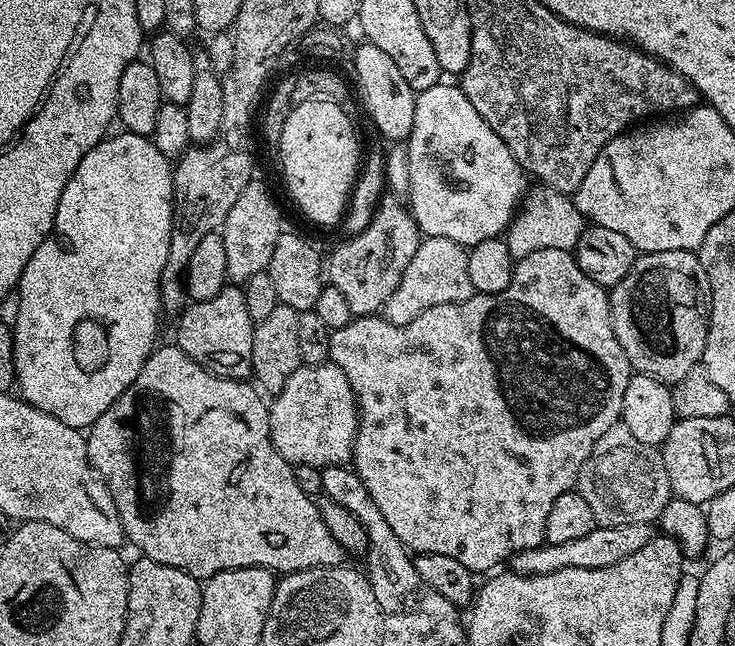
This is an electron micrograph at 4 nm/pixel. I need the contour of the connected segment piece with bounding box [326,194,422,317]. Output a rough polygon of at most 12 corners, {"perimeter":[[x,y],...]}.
{"perimeter":[[385,195],[326,260],[353,317],[379,313],[418,250],[411,211]]}

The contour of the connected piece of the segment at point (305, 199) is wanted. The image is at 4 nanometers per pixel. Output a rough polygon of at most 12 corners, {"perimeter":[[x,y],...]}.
{"perimeter":[[328,99],[295,105],[278,151],[304,216],[341,223],[362,164]]}

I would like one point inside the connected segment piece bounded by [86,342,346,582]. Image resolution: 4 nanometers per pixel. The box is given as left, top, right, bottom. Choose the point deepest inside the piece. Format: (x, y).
(188, 458)

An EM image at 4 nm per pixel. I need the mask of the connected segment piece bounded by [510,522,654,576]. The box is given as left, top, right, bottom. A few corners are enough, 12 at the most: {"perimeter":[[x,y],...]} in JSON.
{"perimeter":[[642,522],[597,526],[574,542],[518,552],[524,576],[563,568],[609,568],[642,550],[653,529]]}

